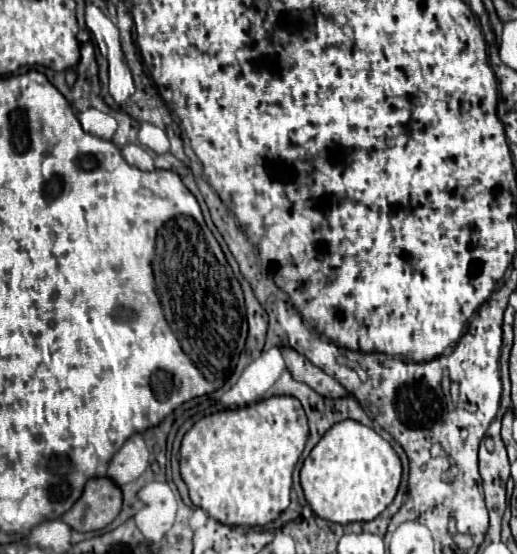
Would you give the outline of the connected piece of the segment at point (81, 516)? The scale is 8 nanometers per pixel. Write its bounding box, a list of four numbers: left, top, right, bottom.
[62,478,122,532]

